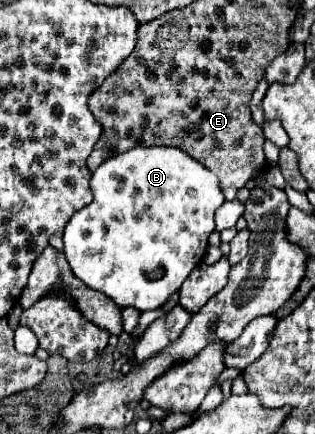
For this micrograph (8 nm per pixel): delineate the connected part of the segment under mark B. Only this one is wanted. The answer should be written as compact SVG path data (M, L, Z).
M139 146L103 162L93 172L91 190L95 200L71 216L61 236L71 272L89 288L113 298L117 306L133 306L139 312L159 308L181 288L209 246L209 234L215 230L213 214L225 200L219 178L179 148Z

